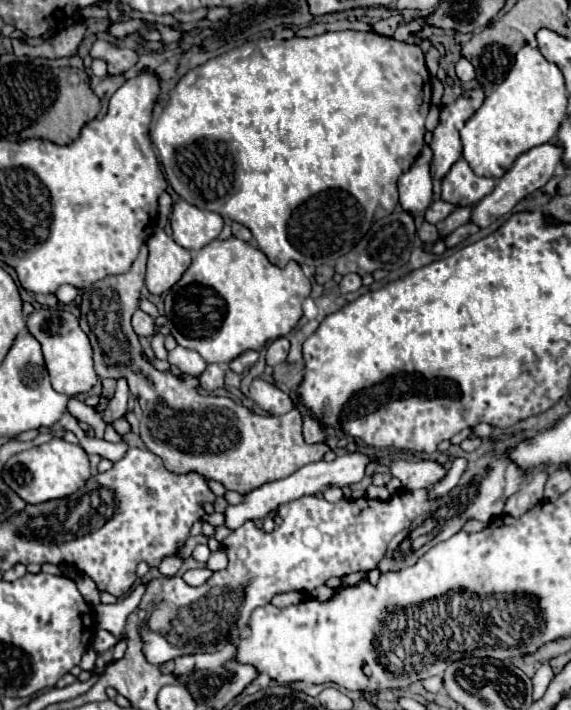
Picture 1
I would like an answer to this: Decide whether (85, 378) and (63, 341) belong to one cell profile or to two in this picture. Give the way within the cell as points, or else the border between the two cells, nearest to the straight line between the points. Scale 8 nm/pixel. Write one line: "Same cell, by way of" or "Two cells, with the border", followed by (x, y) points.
Same cell, by way of (79, 345)

